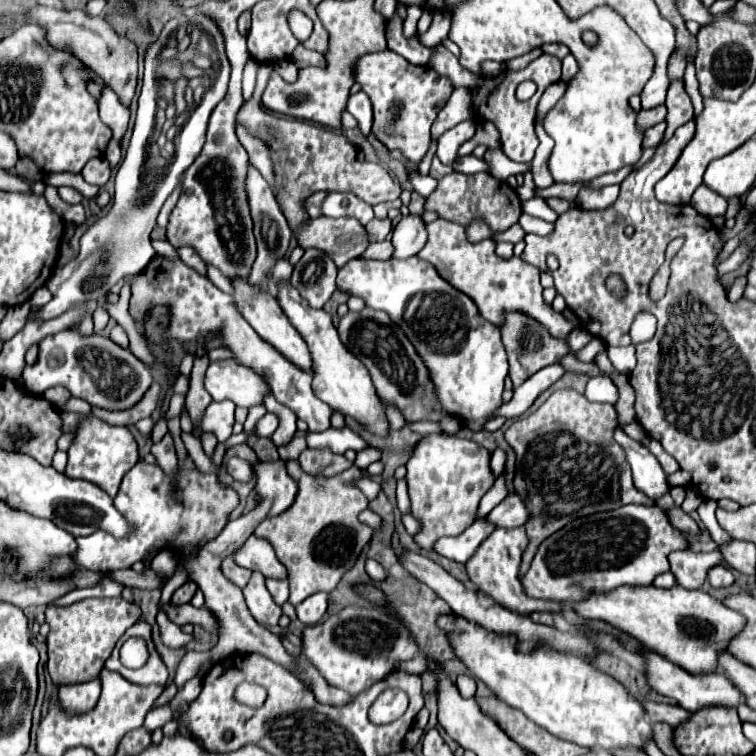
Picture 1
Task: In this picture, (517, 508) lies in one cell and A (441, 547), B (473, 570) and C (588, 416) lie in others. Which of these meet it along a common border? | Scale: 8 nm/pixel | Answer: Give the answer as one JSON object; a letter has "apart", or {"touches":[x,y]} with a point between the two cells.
{"A":{"touches":[489,523]},"B":{"touches":[510,527]},"C":{"touches":[524,506]}}

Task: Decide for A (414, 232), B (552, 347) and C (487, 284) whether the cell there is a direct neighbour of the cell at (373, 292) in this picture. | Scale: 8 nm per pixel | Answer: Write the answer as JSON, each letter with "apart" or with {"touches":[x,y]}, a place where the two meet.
{"A":{"touches":[403,259]},"B":{"touches":[505,350]},"C":{"touches":[458,290]}}

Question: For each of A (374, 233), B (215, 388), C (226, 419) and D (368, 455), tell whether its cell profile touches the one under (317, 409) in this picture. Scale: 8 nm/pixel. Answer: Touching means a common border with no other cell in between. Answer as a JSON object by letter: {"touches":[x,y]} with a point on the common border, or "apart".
{"A":"apart","B":{"touches":[254,372]},"C":"apart","D":"apart"}

